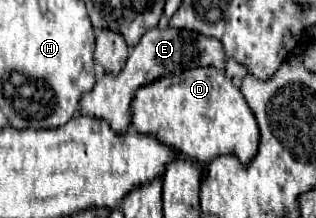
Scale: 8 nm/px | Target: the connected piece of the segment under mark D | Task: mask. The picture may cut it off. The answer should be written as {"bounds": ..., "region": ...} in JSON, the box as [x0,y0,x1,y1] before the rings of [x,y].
{"bounds":[130,67,260,165],"region":[[[198,67],[180,75],[160,77],[134,93],[134,101],[130,103],[132,127],[138,133],[158,137],[162,143],[200,165],[230,151],[236,153],[242,163],[248,163],[258,151],[260,131],[240,93],[240,85],[241,79],[229,79],[214,67]]]}

